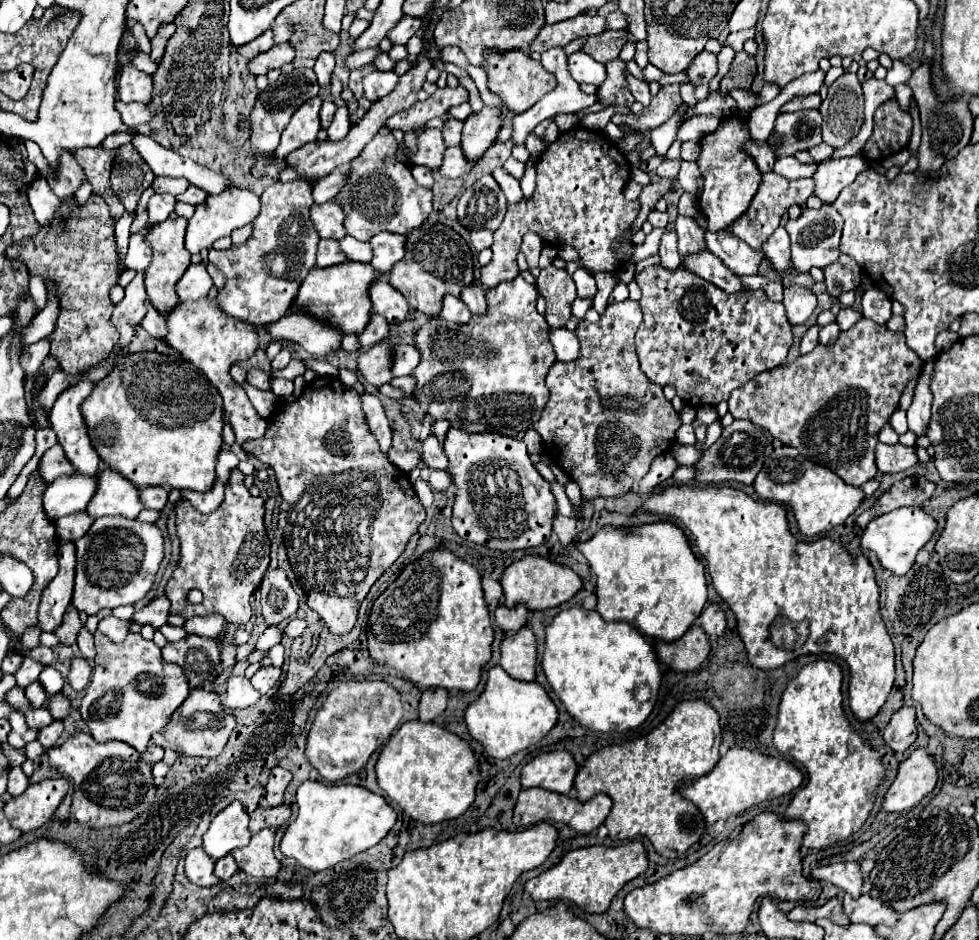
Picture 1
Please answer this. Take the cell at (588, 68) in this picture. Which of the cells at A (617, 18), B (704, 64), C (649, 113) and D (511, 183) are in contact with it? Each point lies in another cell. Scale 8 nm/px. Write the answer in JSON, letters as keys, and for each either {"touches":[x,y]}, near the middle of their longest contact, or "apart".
{"A":"apart","B":"apart","C":"apart","D":"apart"}

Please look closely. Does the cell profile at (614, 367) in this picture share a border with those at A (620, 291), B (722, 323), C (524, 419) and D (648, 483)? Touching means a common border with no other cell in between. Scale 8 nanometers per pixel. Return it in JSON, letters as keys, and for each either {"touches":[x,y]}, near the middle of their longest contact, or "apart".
{"A":{"touches":[618,301]},"B":{"touches":[636,352]},"C":{"touches":[548,391]},"D":{"touches":[651,463]}}

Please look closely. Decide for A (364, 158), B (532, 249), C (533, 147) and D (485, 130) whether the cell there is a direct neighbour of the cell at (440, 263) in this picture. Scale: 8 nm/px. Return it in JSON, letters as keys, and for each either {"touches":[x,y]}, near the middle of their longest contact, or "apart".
{"A":{"touches":[419,227]},"B":"apart","C":"apart","D":"apart"}

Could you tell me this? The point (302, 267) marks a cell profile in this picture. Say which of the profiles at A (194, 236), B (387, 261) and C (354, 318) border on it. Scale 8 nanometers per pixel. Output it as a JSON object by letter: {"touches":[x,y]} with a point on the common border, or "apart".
{"A":{"touches":[259,209]},"B":"apart","C":{"touches":[300,285]}}

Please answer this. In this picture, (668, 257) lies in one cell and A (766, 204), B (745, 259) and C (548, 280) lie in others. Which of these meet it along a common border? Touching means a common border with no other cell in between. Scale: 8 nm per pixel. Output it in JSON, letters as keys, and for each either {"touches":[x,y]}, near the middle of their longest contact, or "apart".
{"A":"apart","B":"apart","C":"apart"}

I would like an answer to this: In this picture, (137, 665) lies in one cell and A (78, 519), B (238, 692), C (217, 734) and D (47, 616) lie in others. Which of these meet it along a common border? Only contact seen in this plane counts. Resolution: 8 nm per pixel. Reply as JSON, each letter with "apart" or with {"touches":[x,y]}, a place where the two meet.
{"A":"apart","B":"apart","C":{"touches":[170,717]},"D":"apart"}

